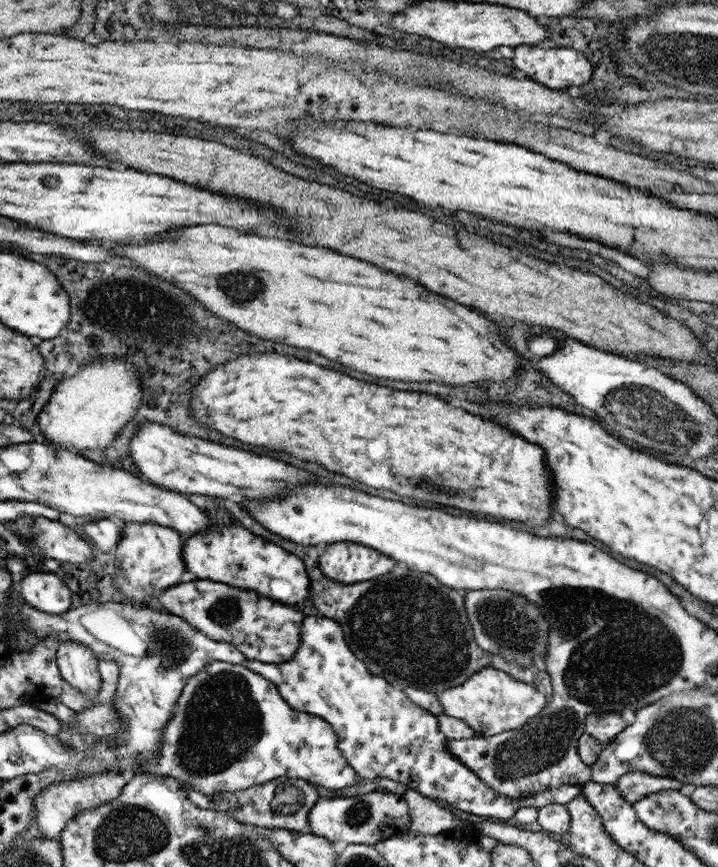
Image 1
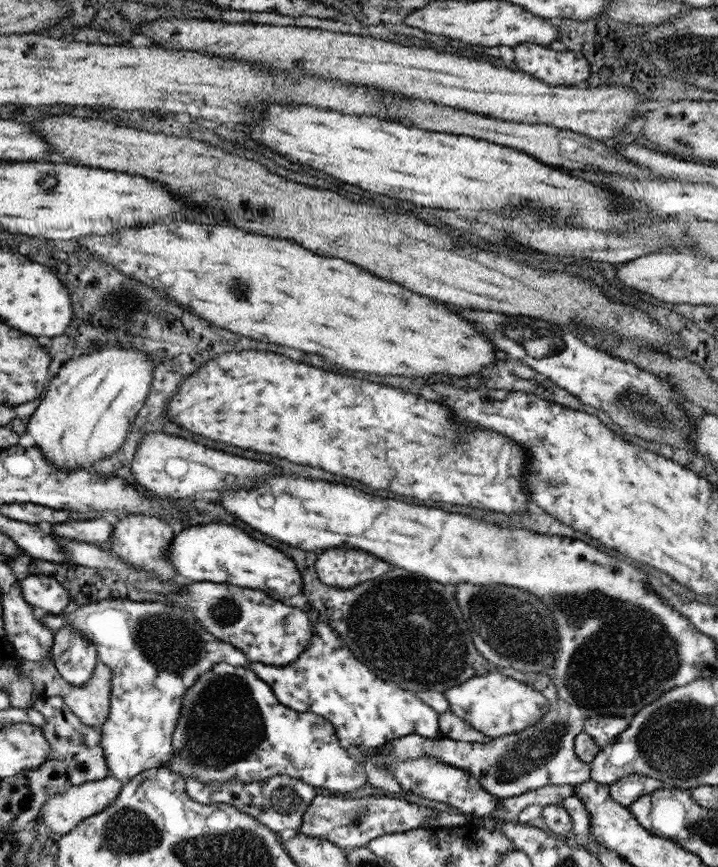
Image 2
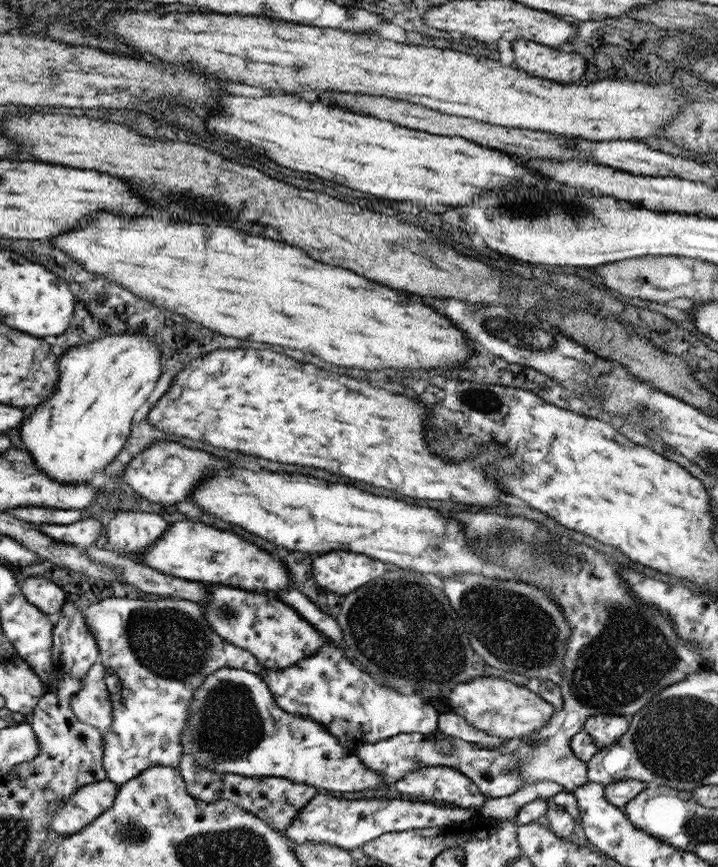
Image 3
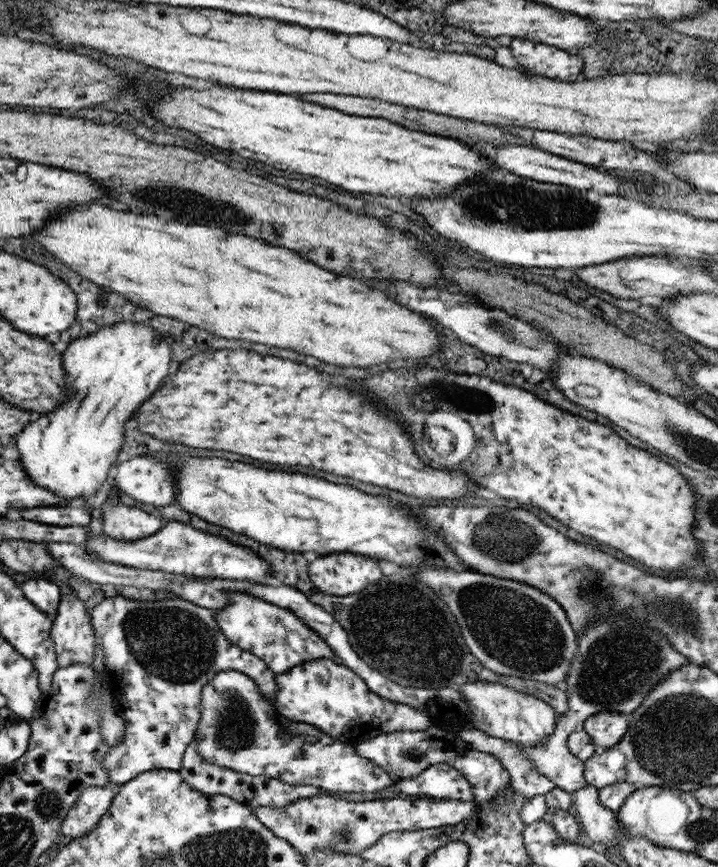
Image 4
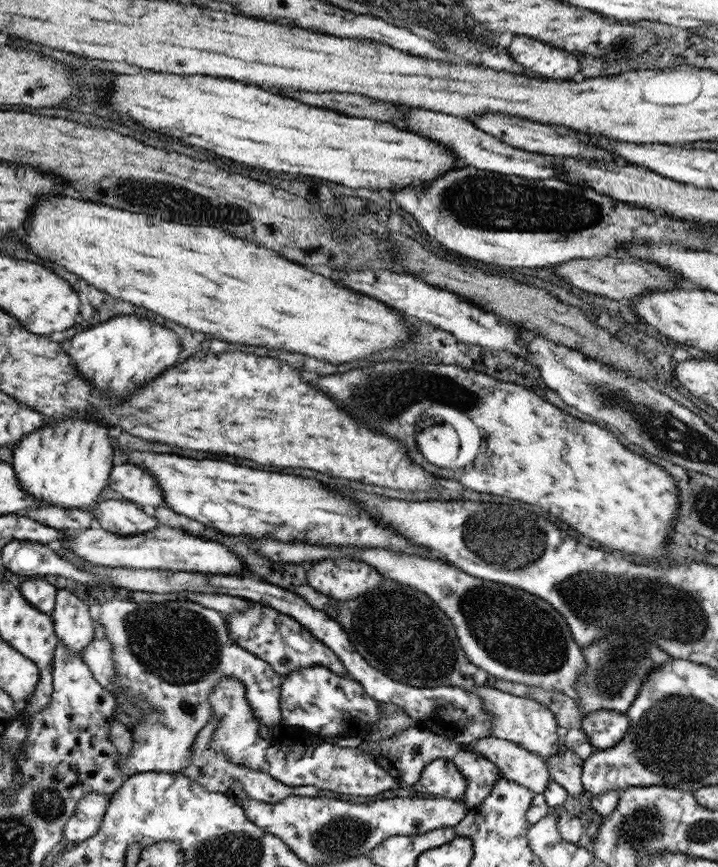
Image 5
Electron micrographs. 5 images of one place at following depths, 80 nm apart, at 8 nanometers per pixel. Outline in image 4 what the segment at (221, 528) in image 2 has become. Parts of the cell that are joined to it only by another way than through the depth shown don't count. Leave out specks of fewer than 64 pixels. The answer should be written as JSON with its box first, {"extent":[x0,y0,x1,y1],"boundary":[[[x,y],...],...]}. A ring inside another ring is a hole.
{"extent":[85,521,274,583],"boundary":[[[180,521],[164,522],[155,535],[144,539],[122,541],[105,536],[103,533],[90,536],[85,544],[85,551],[91,552],[103,562],[120,564],[129,568],[161,571],[169,575],[183,575],[201,579],[223,579],[230,581],[243,581],[246,583],[274,583],[271,564],[260,556],[245,550],[235,541],[201,532],[191,524]]]}

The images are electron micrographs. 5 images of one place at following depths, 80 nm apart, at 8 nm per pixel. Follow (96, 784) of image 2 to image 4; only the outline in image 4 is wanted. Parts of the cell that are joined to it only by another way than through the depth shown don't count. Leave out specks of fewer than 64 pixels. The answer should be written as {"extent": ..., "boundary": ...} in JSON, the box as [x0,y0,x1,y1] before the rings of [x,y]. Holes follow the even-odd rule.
{"extent":[60,785,115,839],"boundary":[[[109,785],[84,788],[68,815],[61,821],[60,833],[71,839],[79,839],[92,832],[107,814],[114,796],[115,788]]]}

